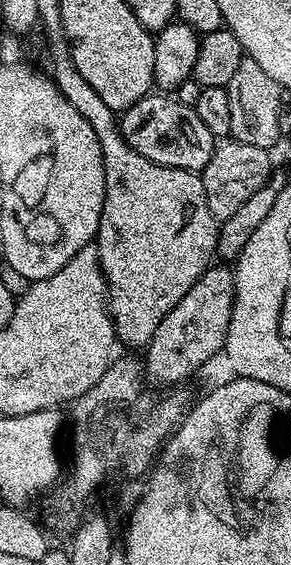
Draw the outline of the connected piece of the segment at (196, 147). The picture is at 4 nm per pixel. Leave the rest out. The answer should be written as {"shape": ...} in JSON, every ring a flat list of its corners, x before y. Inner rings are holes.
{"shape":[[148,95,122,110,119,130,123,133,125,143,133,147,145,159,165,167,187,169,199,173,209,163,217,144,216,137,201,123,197,111,185,103,176,101,174,96]]}

